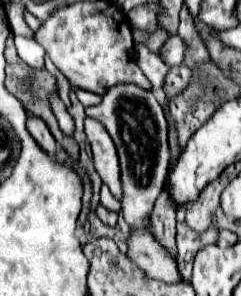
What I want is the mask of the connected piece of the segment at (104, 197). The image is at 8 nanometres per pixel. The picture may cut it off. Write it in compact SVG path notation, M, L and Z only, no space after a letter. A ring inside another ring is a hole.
M101 186L102 191L100 191L100 203L106 207L106 209L112 209L112 211L120 211L120 203L112 197L112 193L108 187Z

